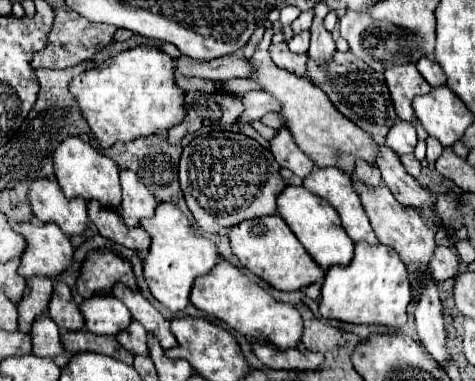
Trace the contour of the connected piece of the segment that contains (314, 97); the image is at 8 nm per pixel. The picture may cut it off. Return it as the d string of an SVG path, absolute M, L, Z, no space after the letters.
M266 28L264 40L260 42L256 54L250 58L250 62L254 62L256 66L256 74L252 78L260 82L266 92L270 92L276 100L282 102L282 116L288 120L288 128L300 150L308 154L320 168L336 166L348 174L354 174L356 160L364 160L370 166L374 166L374 160L378 156L378 146L374 138L368 132L360 130L354 122L344 118L318 86L308 82L306 78L280 70L268 54L270 42L272 42L272 28Z

